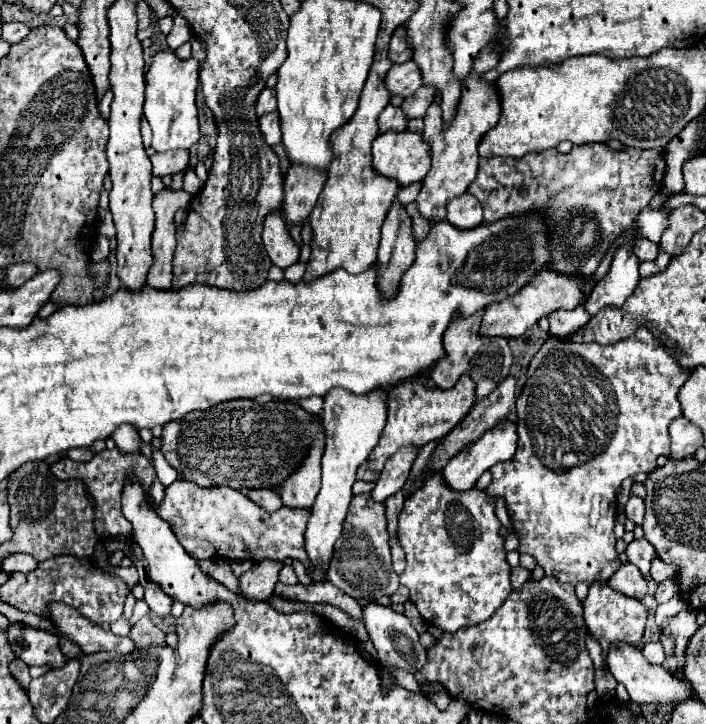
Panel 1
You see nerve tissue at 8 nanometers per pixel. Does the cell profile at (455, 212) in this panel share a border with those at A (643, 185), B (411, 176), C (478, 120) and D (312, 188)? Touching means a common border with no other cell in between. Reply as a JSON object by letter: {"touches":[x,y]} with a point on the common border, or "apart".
{"A":{"touches":[479,202]},"B":"apart","C":{"touches":[452,199]},"D":"apart"}

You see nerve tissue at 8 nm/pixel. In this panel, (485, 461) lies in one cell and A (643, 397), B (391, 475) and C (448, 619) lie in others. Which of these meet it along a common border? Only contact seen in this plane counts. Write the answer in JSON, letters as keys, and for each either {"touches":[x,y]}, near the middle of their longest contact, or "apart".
{"A":{"touches":[514,452]},"B":"apart","C":{"touches":[453,487]}}

